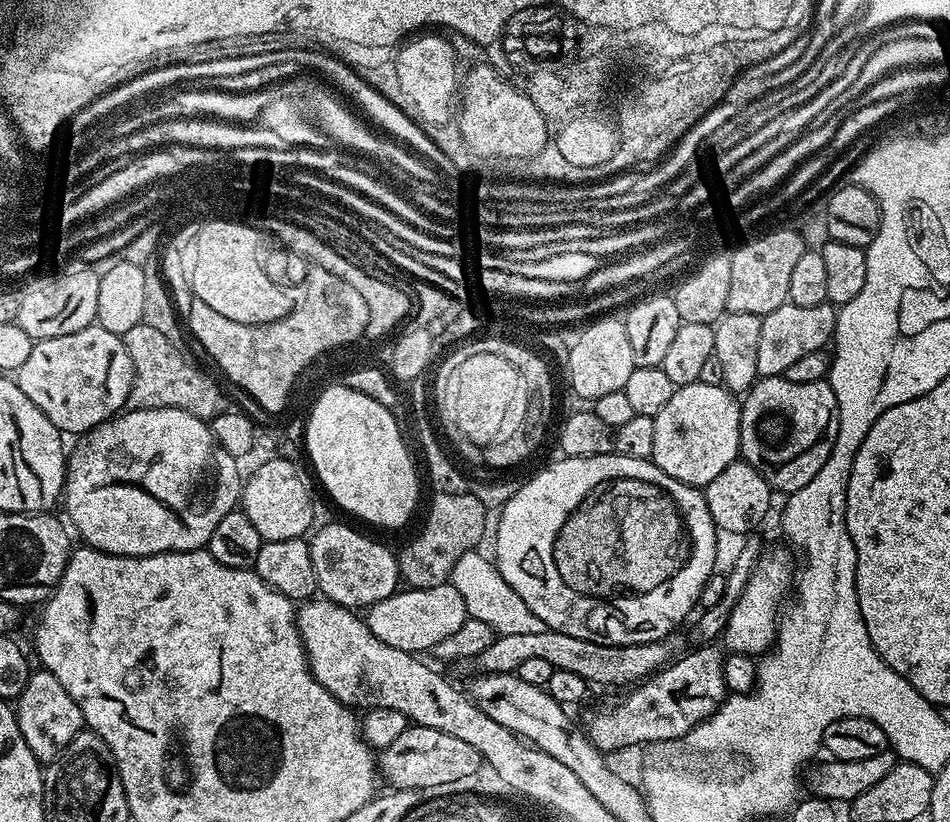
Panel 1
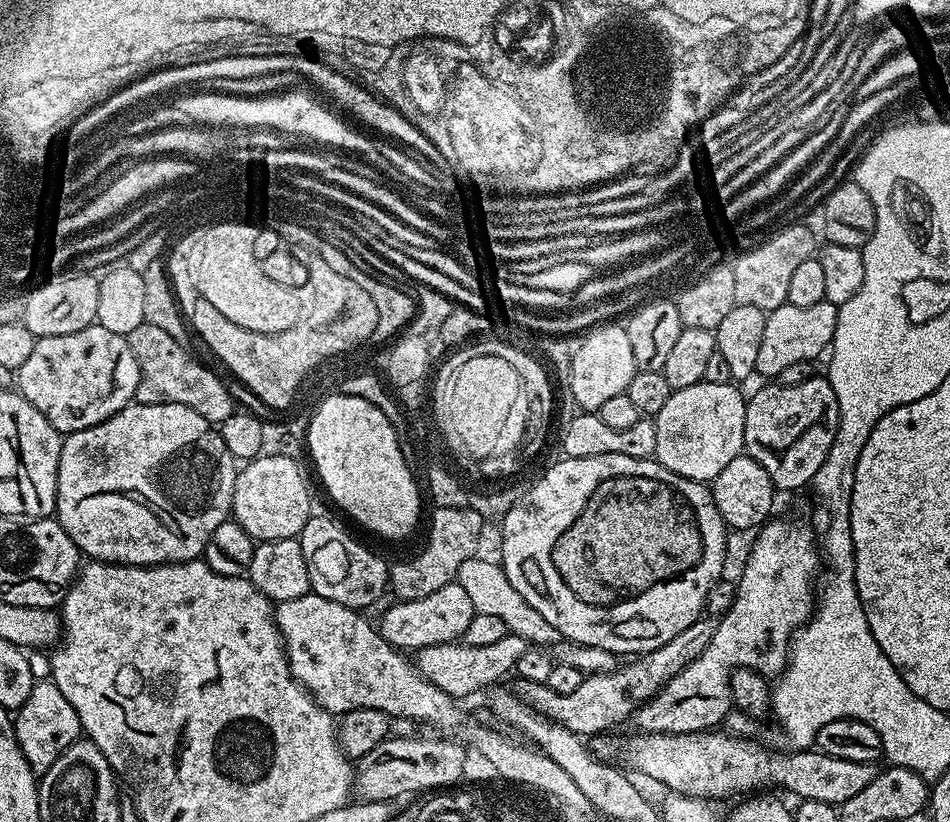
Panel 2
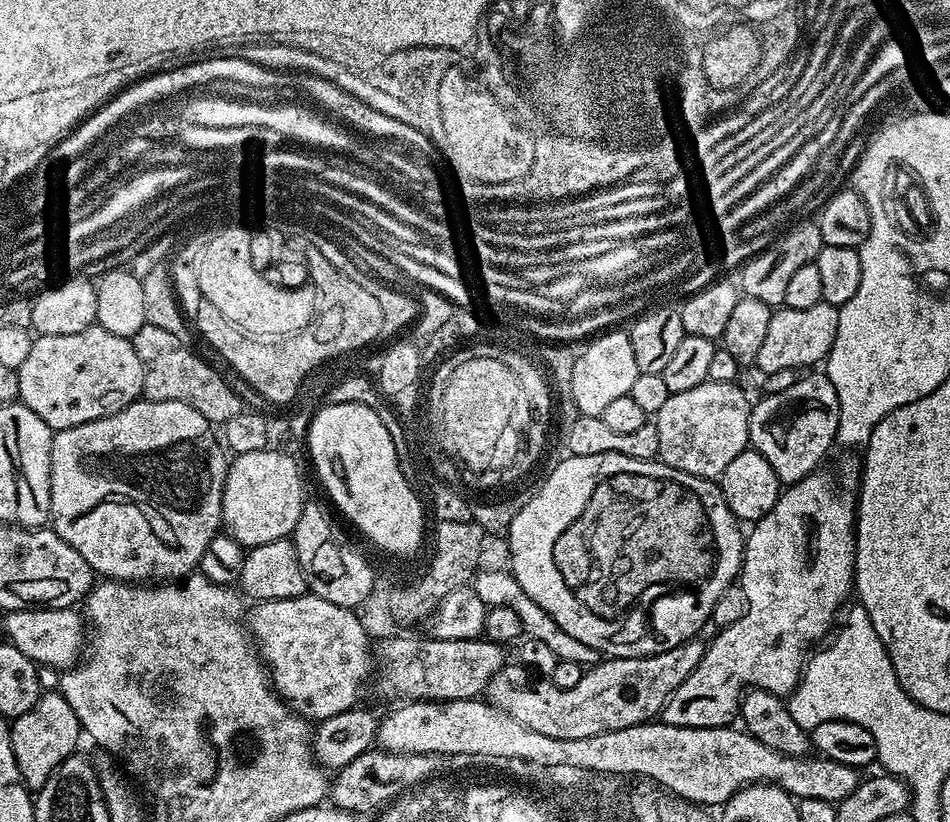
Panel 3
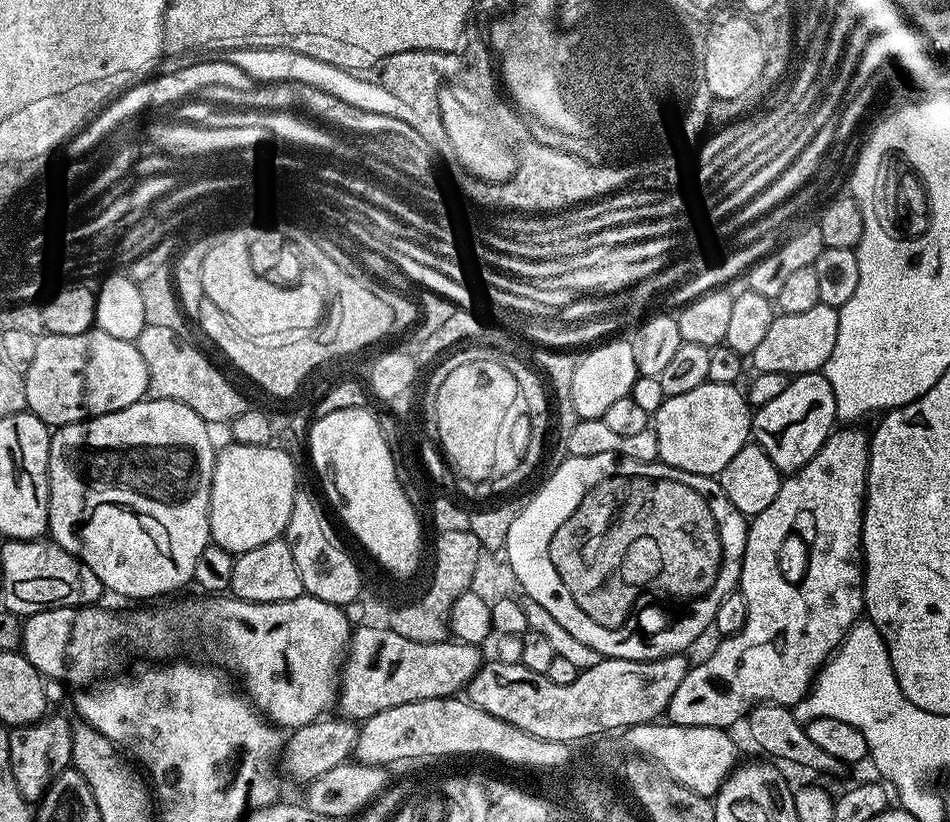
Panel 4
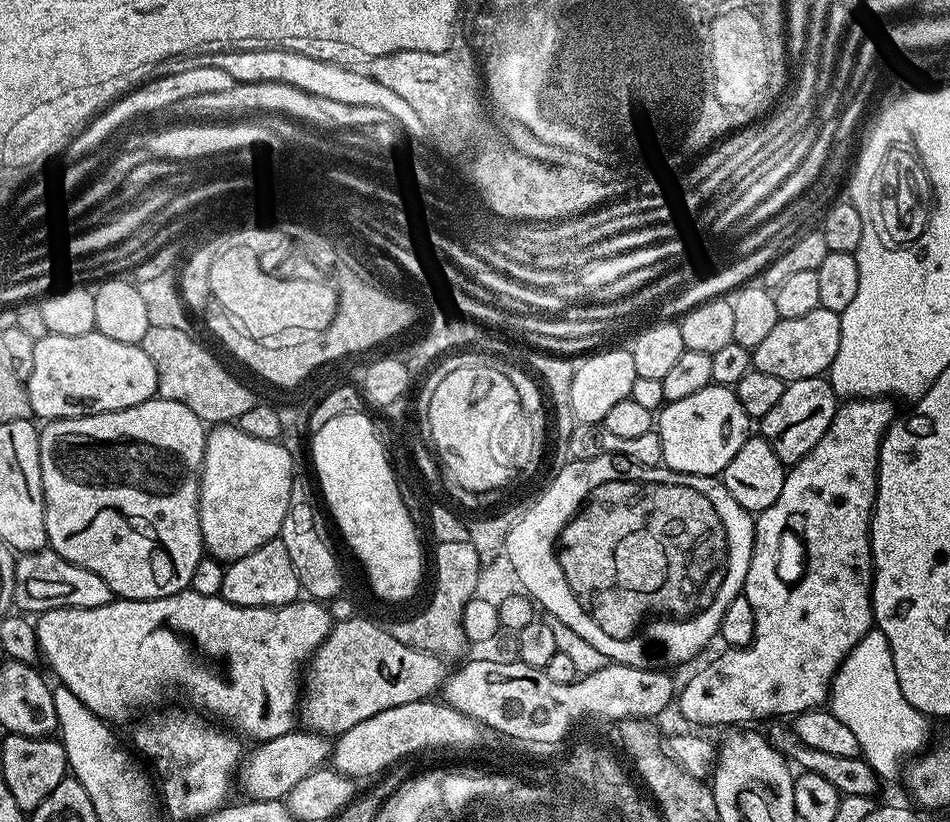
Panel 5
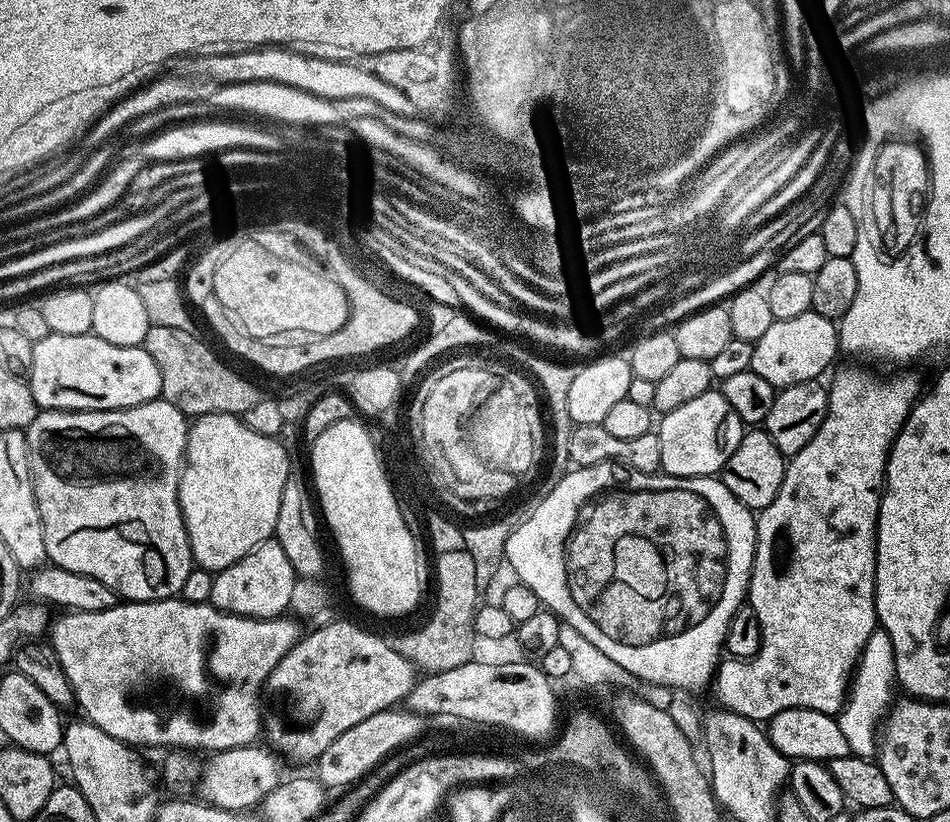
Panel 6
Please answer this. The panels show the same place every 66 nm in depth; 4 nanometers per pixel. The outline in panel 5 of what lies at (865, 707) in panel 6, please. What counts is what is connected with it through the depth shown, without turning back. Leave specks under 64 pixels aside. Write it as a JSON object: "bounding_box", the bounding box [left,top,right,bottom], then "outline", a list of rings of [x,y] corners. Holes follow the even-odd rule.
{"bounding_box":[826,627,929,781],"outline":[[[873,627],[872,631],[867,632],[840,663],[840,668],[832,679],[832,690],[828,693],[826,704],[834,718],[838,718],[838,722],[850,726],[851,733],[858,740],[860,756],[876,771],[881,781],[892,780],[895,776],[897,779],[901,775],[902,765],[929,747],[929,717],[906,702],[906,694],[902,694],[902,686],[898,686],[898,674],[894,674],[890,642],[886,642],[886,634],[882,634],[880,628]]]}

